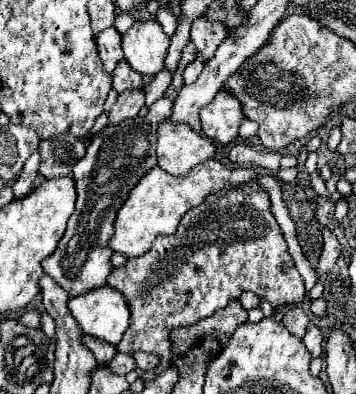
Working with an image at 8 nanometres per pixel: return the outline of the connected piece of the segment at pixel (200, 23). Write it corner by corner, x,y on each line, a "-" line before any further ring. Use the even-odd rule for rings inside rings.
197,18
191,26
191,42
195,44
197,56
205,62
211,60
215,48
227,38
227,28
219,22
207,22
205,18

